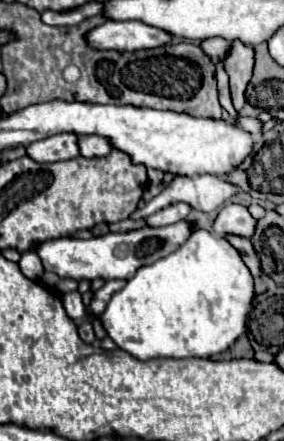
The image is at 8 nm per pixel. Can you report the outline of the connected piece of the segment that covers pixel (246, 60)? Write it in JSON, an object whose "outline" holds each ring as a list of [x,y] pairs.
{"outline":[[[235,40],[229,56],[225,58],[225,68],[227,68],[229,80],[231,80],[231,100],[233,100],[235,110],[239,112],[247,102],[245,92],[247,92],[247,86],[253,78],[253,68],[255,68],[253,48]]]}

